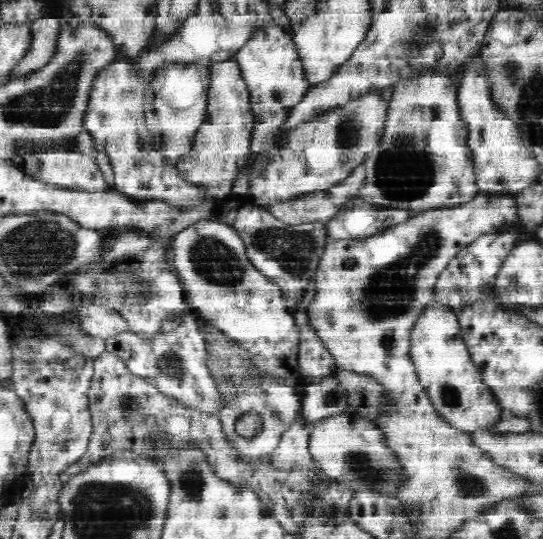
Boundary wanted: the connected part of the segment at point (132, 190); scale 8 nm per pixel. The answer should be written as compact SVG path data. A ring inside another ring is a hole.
M119 54L96 71L90 89L83 129L96 140L98 149L104 150L112 160L115 181L113 189L140 201L158 200L174 207L194 208L209 198L208 191L199 184L185 181L177 169L166 163L162 154L154 149L153 139L145 124L145 87L140 75L128 60Z

